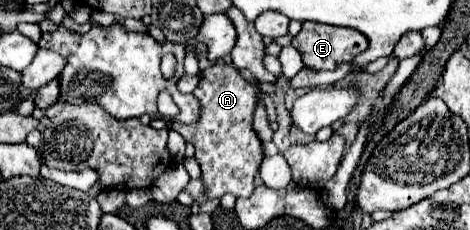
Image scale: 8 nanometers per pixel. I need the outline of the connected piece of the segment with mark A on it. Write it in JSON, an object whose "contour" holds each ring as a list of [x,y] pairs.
{"contour":[[[234,65],[206,67],[202,71],[200,85],[194,95],[202,103],[202,115],[194,125],[182,125],[178,121],[172,123],[172,129],[178,131],[184,141],[192,143],[196,153],[196,161],[202,169],[204,195],[208,199],[220,199],[224,193],[232,193],[234,197],[248,197],[254,191],[254,175],[264,159],[262,141],[258,139],[252,117],[258,103],[258,87],[250,85],[242,79],[240,71]]]}

